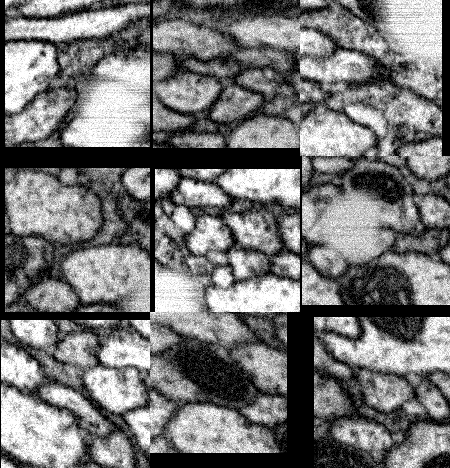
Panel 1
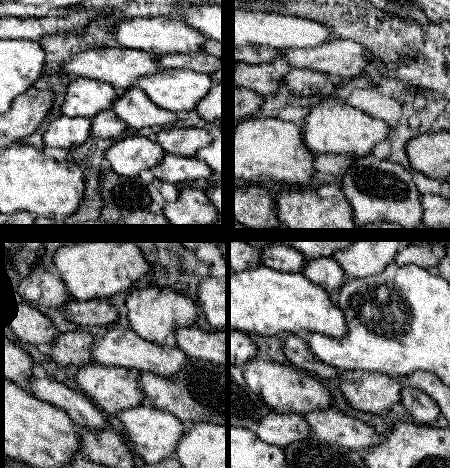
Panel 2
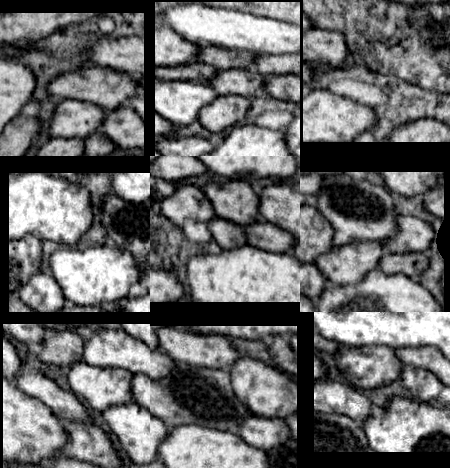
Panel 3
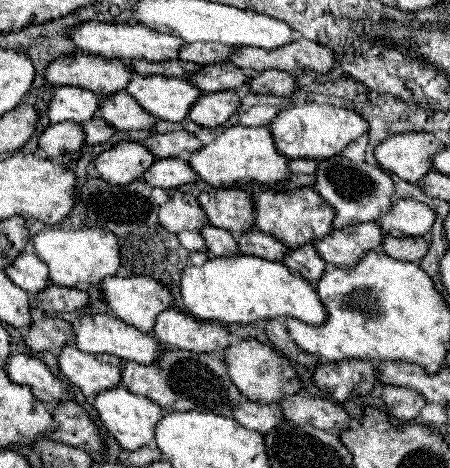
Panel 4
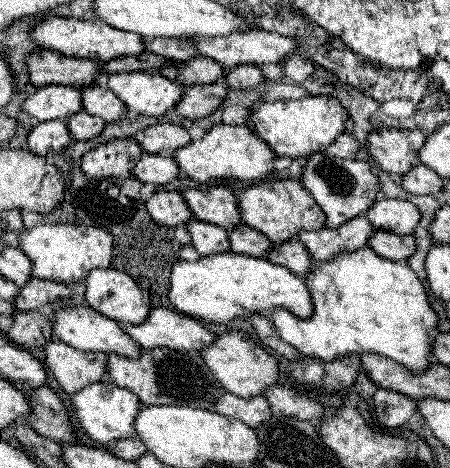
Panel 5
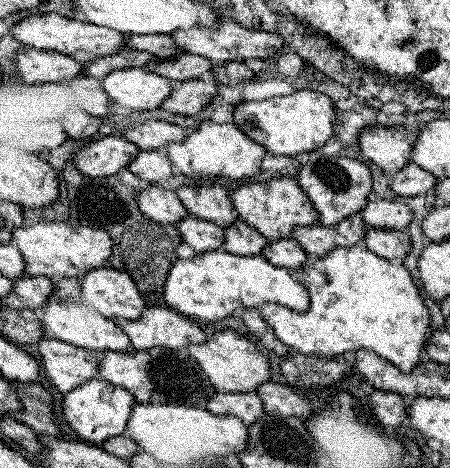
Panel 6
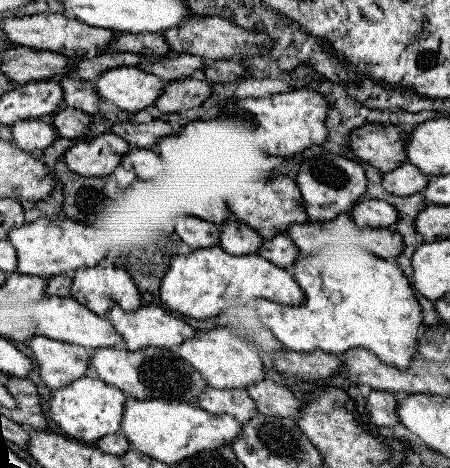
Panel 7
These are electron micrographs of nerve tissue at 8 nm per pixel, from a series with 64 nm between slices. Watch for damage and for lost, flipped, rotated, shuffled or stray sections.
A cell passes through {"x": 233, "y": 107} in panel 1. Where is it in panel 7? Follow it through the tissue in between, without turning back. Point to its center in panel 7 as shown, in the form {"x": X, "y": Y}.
{"x": 184, "y": 94}

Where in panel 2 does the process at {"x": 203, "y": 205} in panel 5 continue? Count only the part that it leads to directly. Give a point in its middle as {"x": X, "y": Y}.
{"x": 255, "y": 208}

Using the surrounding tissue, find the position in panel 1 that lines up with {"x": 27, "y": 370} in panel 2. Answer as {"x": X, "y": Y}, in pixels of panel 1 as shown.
{"x": 22, "y": 368}

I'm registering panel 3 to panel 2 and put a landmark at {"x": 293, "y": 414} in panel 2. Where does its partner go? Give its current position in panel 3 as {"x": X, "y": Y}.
{"x": 284, "y": 420}

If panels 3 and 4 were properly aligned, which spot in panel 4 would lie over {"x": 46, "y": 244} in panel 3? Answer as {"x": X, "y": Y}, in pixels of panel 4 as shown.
{"x": 37, "y": 227}

